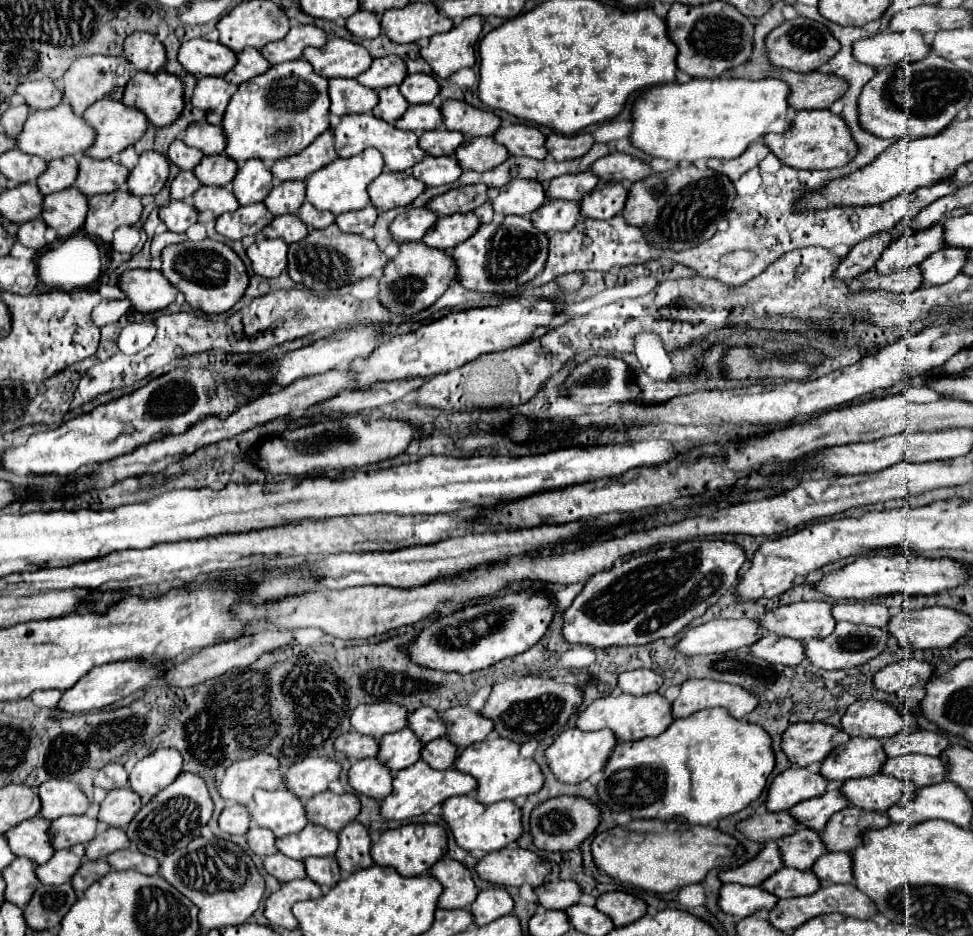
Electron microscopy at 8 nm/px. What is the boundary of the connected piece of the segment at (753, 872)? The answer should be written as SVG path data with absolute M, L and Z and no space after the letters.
M769 842L769 844L763 846L763 850L761 850L761 854L757 858L745 862L743 866L739 866L735 870L721 872L719 878L721 878L723 884L737 882L737 884L745 884L745 886L759 886L771 874L775 874L779 868L783 868L781 852L779 852L775 842Z

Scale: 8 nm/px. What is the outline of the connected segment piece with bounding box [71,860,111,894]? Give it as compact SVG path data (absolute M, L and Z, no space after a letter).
M95 860L95 862L85 862L79 870L77 870L77 874L73 876L73 880L71 880L71 884L73 884L73 888L77 890L77 894L83 894L91 884L95 884L95 880L99 880L101 876L105 876L107 872L111 870L111 866L105 862L105 860Z

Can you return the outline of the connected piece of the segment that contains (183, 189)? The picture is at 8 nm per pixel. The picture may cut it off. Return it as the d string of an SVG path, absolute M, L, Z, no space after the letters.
M191 170L179 172L177 178L171 182L171 200L191 200L197 188L201 188L201 184Z

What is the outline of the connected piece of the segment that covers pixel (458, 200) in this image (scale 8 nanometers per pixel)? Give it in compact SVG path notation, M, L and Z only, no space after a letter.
M473 184L473 186L459 186L441 196L435 196L427 206L435 210L439 216L457 214L457 212L471 212L487 202L487 184Z

